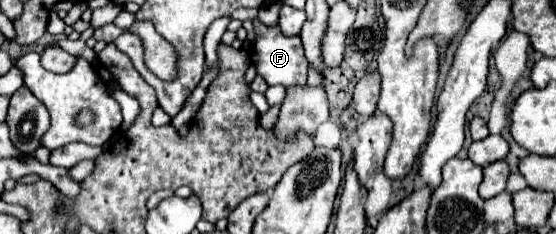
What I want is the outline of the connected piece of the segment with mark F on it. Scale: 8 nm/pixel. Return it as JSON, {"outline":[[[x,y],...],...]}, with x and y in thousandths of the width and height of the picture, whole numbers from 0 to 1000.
{"outline":[[[453,85],[453,94],[457,94],[457,137],[460,137],[460,188],[457,188],[457,214],[453,214],[453,256],[460,274],[464,316],[478,342],[480,359],[489,359],[489,368],[493,359],[507,359],[513,376],[529,368],[529,359],[547,368],[554,265],[550,265],[550,239],[547,239],[547,214],[543,214],[540,154],[518,162],[504,137],[500,111],[478,120],[478,111],[468,103],[468,85]]]}

